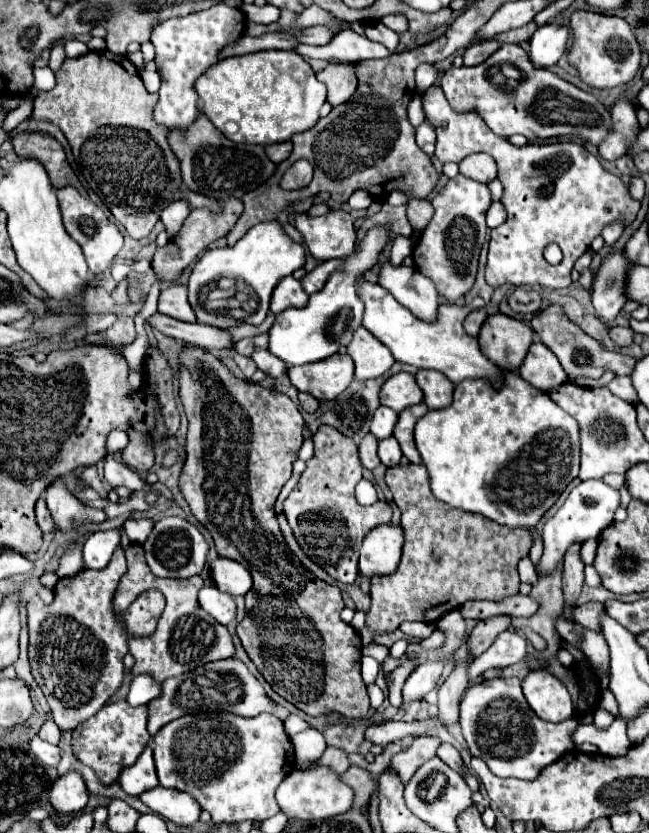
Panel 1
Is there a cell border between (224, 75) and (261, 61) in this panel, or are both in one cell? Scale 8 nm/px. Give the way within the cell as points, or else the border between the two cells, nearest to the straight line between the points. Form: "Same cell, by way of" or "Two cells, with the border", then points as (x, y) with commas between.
Same cell, by way of (245, 78)

